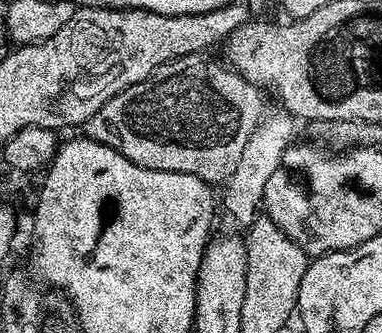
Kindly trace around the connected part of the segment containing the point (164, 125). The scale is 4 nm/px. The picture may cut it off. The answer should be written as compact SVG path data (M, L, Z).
M202 53L185 55L160 65L147 79L108 100L84 124L85 134L98 143L116 149L125 159L144 169L188 173L211 185L225 184L232 177L236 165L240 165L244 147L264 118L263 92L229 66L206 58L210 57Z

